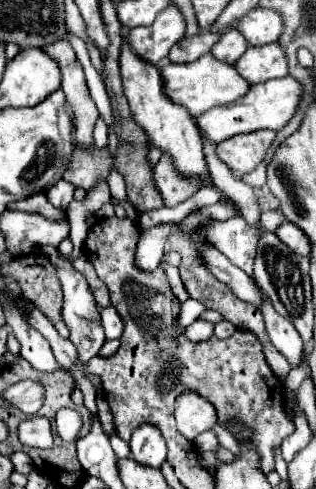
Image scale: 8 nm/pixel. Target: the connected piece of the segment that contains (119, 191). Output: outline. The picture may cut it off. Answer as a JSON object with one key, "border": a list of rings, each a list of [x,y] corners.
{"border":[[[115,169],[109,171],[109,175],[107,175],[107,185],[109,185],[109,189],[111,189],[111,195],[115,195],[115,197],[121,199],[121,201],[127,199],[127,195],[125,195],[125,181],[123,181],[123,177],[121,177],[119,171],[115,171]]]}

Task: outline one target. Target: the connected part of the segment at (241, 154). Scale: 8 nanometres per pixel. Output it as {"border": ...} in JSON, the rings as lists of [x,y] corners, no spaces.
{"border":[[[253,131],[245,135],[229,137],[215,145],[217,157],[235,173],[249,173],[255,169],[275,139],[275,131]]]}

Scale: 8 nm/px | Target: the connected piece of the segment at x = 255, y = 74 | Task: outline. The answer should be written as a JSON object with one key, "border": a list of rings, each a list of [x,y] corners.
{"border":[[[279,43],[249,47],[233,67],[251,85],[287,75],[287,59]]]}

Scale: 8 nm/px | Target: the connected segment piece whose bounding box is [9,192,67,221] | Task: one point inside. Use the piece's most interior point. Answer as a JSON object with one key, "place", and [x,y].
{"place":[38,203]}

